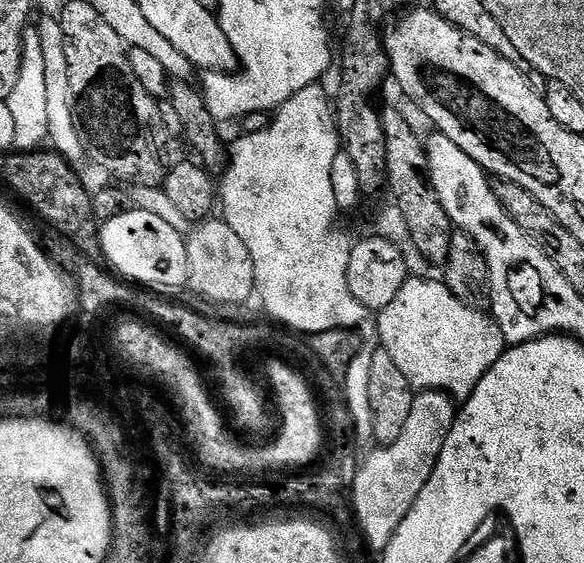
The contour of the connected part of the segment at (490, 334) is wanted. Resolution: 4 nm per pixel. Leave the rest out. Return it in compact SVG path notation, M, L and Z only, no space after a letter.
M408 278L397 298L378 313L378 340L389 358L397 362L397 370L415 390L438 390L455 398L466 398L481 382L483 375L503 357L505 341L495 317L486 311L478 312L468 301L460 299L447 288L442 279L415 280Z

